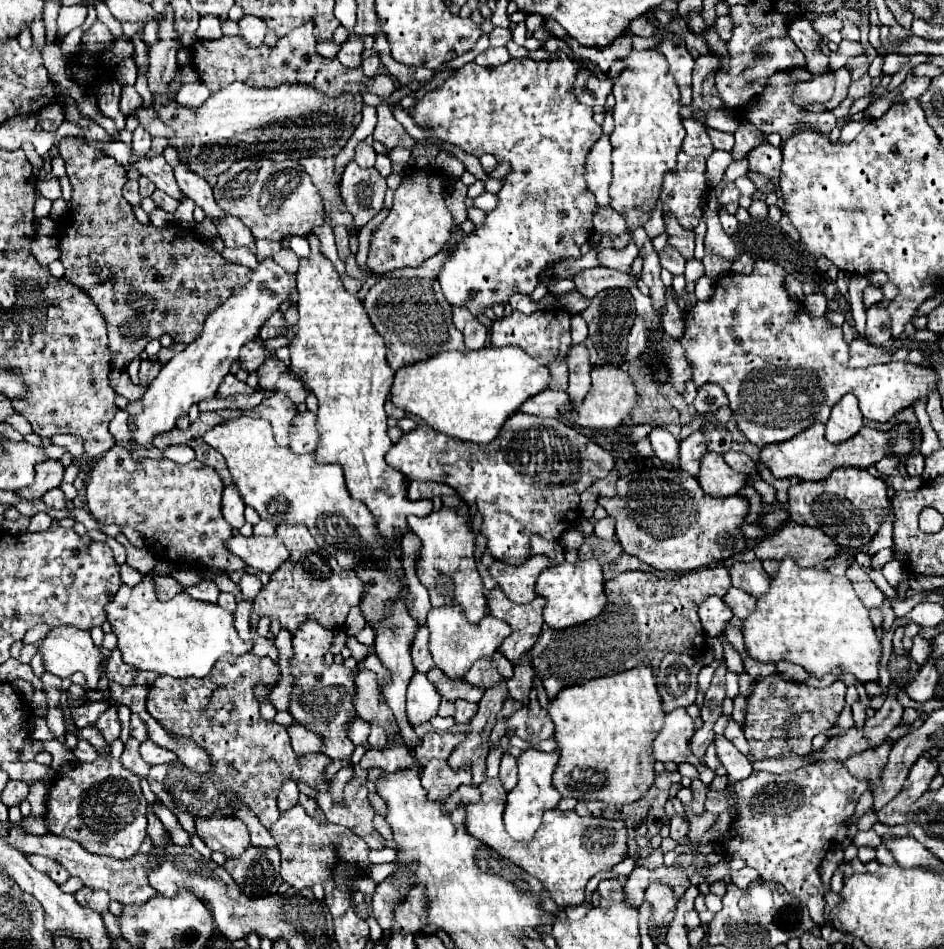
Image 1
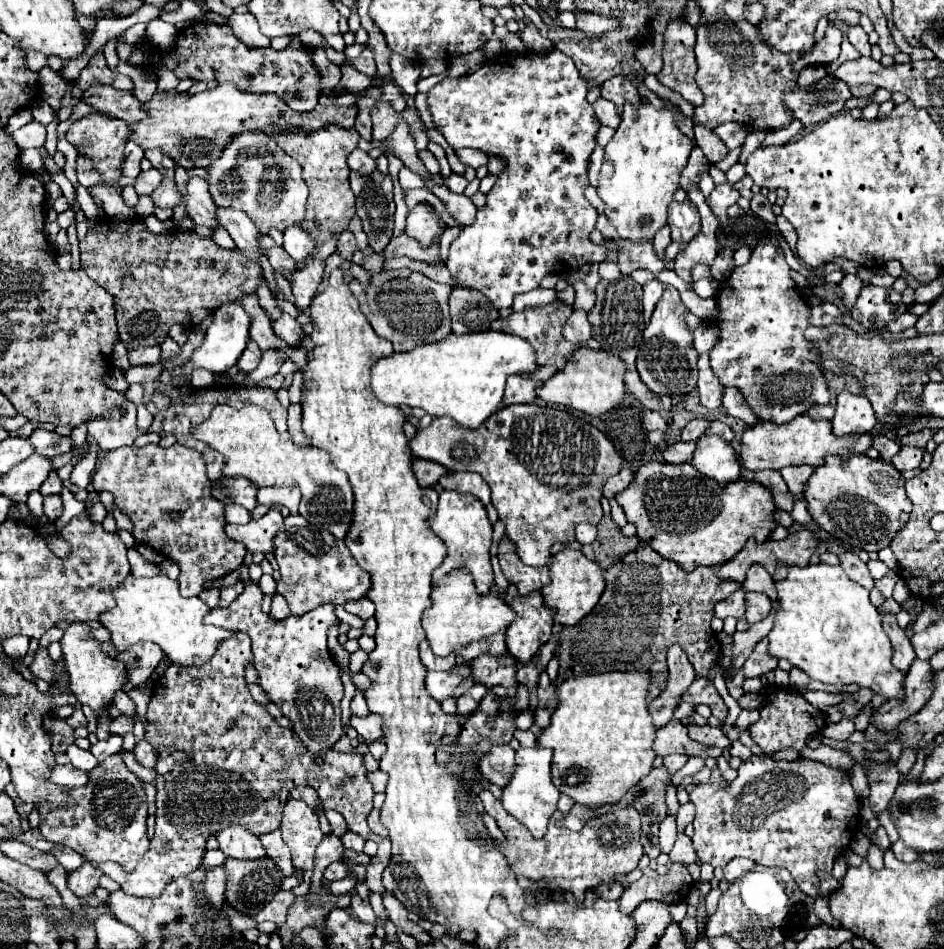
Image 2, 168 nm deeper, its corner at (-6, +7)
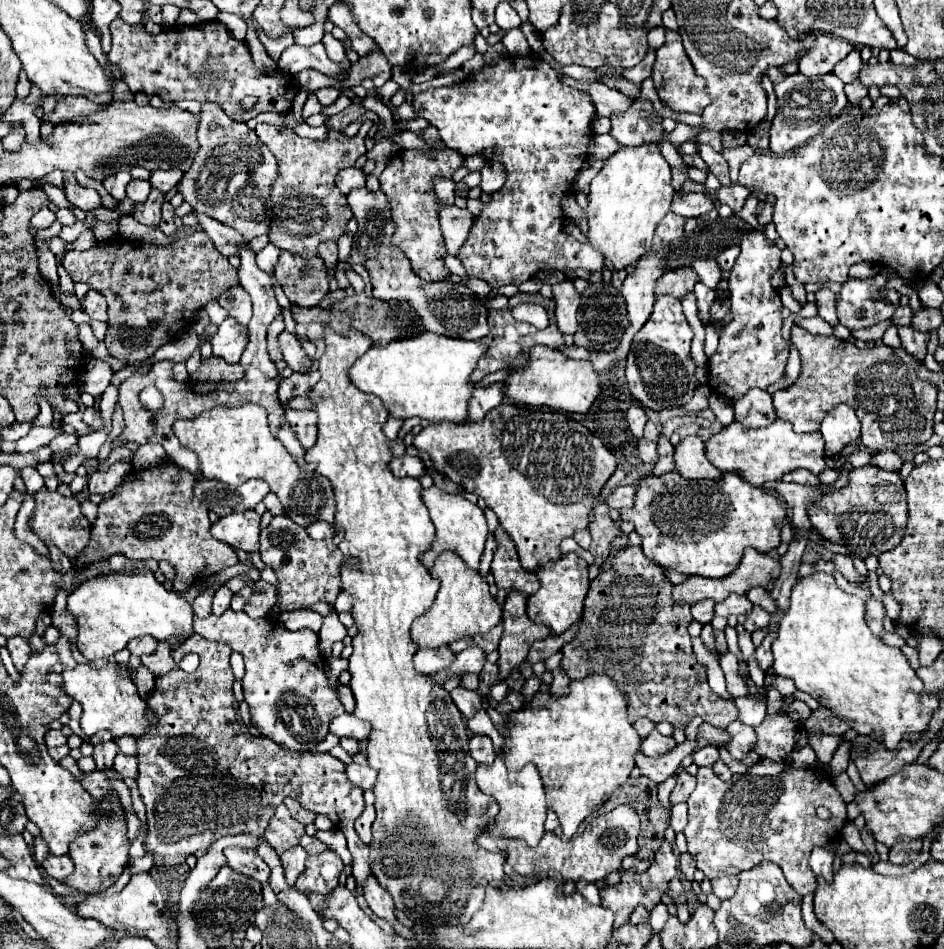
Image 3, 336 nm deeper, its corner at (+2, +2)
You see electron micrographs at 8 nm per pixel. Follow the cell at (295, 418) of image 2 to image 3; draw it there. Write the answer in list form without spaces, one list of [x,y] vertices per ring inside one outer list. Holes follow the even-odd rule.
[[[286,410],[286,420],[298,438],[306,436],[310,428],[316,428],[316,414],[310,410]]]

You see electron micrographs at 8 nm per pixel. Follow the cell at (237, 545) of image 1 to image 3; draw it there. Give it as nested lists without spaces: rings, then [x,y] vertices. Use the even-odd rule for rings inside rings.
[[[254,510],[242,514],[228,514],[212,524],[212,536],[222,542],[228,542],[232,548],[258,552],[260,516]]]

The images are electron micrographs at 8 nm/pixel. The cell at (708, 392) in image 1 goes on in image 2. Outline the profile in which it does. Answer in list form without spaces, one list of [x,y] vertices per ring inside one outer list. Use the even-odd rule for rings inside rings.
[[[732,387],[724,389],[724,399],[722,401],[724,401],[724,407],[726,407],[728,415],[738,417],[738,419],[742,419],[748,425],[758,421],[758,415],[748,407],[746,399],[742,397],[742,393],[738,389],[732,389]]]

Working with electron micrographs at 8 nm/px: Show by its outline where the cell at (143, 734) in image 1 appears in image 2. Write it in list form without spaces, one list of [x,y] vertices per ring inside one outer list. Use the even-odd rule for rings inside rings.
[[[120,715],[120,717],[112,719],[112,723],[110,723],[110,733],[112,733],[112,735],[126,735],[126,733],[132,731],[132,727],[134,727],[134,719]]]

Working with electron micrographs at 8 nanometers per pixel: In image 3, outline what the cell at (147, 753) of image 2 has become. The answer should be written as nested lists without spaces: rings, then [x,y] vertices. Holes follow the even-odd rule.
[[[118,754],[116,760],[114,760],[114,770],[118,774],[122,774],[124,778],[136,778],[136,756],[124,756],[124,754]]]

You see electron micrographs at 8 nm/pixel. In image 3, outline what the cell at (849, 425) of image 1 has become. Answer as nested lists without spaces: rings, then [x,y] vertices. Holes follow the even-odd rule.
[[[838,404],[822,420],[820,432],[826,442],[826,456],[834,456],[846,444],[860,438],[860,420],[848,404]]]

